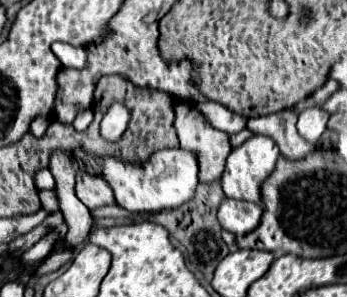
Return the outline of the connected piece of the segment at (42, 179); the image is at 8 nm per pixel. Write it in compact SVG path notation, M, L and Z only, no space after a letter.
M48 168L39 170L35 174L34 180L38 190L53 189L55 187L54 178Z

